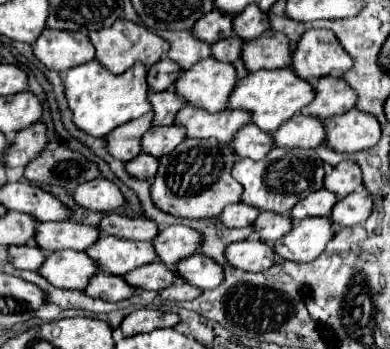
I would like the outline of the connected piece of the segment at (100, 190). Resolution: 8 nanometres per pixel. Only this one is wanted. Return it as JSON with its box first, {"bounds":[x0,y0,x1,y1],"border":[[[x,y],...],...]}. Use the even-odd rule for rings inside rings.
{"bounds":[74,178,126,212],"border":[[[96,178],[96,180],[80,184],[80,188],[74,190],[74,200],[80,206],[88,210],[96,210],[96,212],[116,210],[126,204],[126,198],[120,192],[120,188],[106,178]]]}

